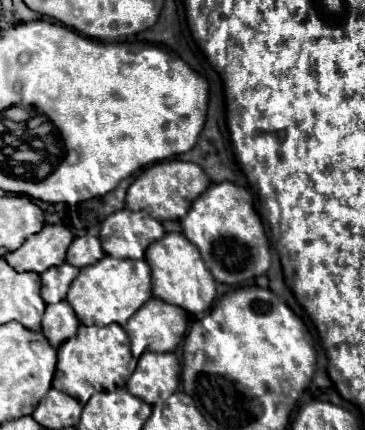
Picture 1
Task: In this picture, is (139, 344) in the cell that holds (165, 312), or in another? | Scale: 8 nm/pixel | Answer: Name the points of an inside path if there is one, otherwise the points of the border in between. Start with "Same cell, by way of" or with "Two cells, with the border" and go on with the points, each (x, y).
Same cell, by way of (145, 329)

